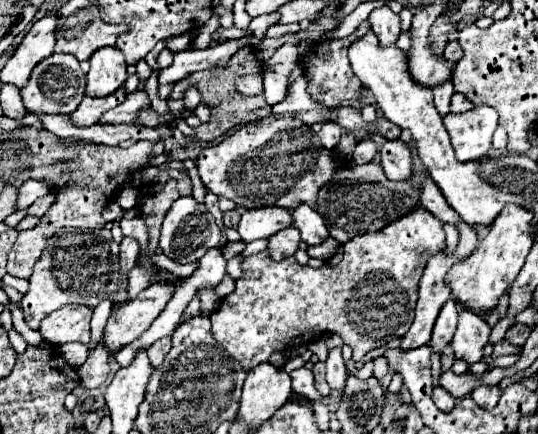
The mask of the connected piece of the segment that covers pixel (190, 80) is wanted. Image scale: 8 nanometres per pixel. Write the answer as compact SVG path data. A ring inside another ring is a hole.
M245 47L245 49L237 51L237 53L229 59L227 67L215 67L215 69L199 71L199 73L193 73L191 77L187 77L187 79L175 83L175 89L173 89L173 93L171 93L171 99L183 99L185 89L191 87L191 85L195 85L195 87L199 89L199 93L203 95L203 99L205 99L205 101L209 103L209 107L211 107L211 121L199 125L199 127L195 129L195 133L197 133L197 137L199 137L201 141L205 141L205 143L215 141L221 133L227 133L227 131L231 131L231 129L239 129L239 127L243 127L243 125L247 125L247 123L251 123L251 121L263 119L263 117L267 117L267 115L271 113L269 105L265 105L265 97L263 97L263 95L243 97L243 95L239 95L239 93L235 91L235 85L233 85L235 79L245 77L245 75L249 75L249 73L255 73L255 71L259 71L259 69L261 69L261 63L253 57L251 47Z

